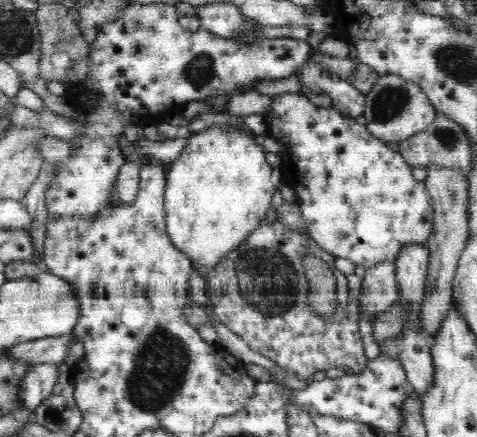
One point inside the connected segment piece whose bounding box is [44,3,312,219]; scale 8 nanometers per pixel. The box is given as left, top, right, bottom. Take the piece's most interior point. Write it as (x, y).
(144, 68)

